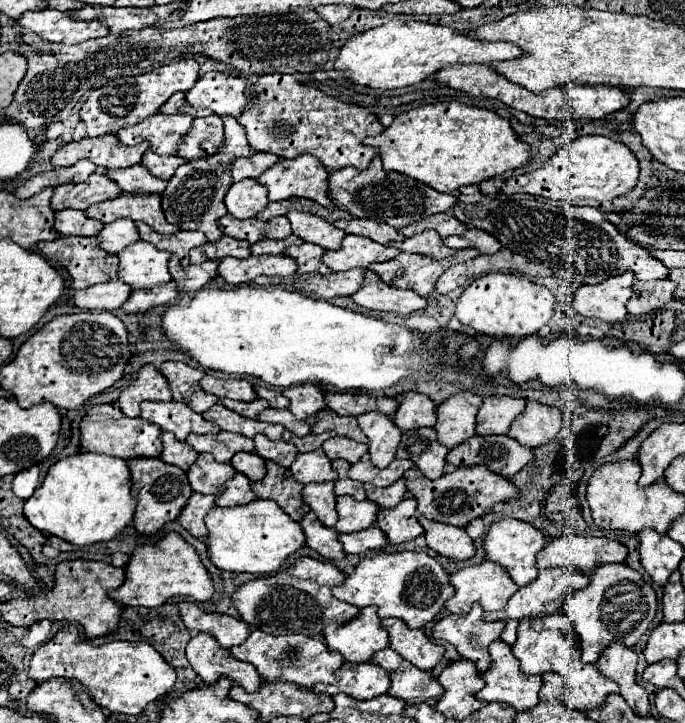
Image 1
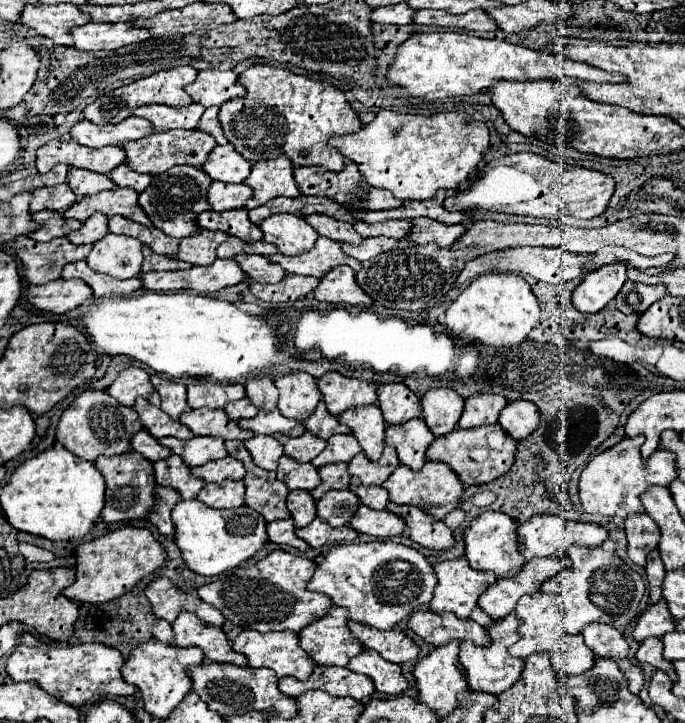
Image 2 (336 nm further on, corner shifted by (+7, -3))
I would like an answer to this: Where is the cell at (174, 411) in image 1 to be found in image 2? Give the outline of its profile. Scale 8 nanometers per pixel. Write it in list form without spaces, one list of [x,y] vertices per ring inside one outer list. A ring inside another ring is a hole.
[[[139,398],[133,406],[141,418],[141,424],[153,438],[163,438],[163,436],[173,436],[179,440],[189,440],[193,438],[193,432],[183,426],[179,420],[171,420],[161,408],[149,404],[145,398]]]

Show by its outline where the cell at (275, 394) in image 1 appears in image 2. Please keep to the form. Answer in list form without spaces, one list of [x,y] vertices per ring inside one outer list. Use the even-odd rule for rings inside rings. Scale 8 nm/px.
[[[257,376],[245,382],[247,398],[259,410],[275,410],[277,408],[277,388],[271,376]]]

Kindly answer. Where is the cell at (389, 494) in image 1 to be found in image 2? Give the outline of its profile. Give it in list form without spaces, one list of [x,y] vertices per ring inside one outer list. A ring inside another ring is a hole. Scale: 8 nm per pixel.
[[[357,486],[355,494],[359,496],[359,500],[373,508],[373,510],[385,510],[389,498],[387,498],[387,490],[383,486]]]

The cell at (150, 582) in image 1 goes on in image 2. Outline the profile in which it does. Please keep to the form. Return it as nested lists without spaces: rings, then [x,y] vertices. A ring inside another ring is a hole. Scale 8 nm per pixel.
[[[125,526],[113,530],[101,538],[91,542],[83,542],[73,548],[75,554],[75,582],[63,590],[63,596],[71,598],[73,602],[109,602],[125,592],[129,592],[141,578],[153,574],[165,562],[163,546],[153,538],[147,528],[133,528]]]

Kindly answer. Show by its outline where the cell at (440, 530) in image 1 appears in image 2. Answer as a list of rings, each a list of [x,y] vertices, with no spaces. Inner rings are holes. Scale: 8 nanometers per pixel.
[[[393,502],[387,504],[387,510],[393,514],[399,514],[401,520],[407,524],[407,536],[433,550],[445,550],[455,544],[453,540],[453,530],[445,526],[441,520],[435,520],[431,514],[423,512],[421,508],[415,506],[397,506]]]

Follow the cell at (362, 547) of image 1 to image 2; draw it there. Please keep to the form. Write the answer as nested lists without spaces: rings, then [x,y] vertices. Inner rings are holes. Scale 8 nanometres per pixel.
[[[315,518],[309,526],[295,530],[301,540],[305,540],[309,546],[325,546],[325,544],[351,544],[357,538],[357,532],[349,526],[331,528],[321,518]]]

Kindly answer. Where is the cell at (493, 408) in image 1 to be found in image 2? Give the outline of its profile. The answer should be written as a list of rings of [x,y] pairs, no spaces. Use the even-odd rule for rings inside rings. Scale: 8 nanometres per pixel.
[[[473,394],[465,400],[465,410],[459,420],[459,428],[475,428],[483,424],[495,424],[499,412],[507,404],[499,394]]]

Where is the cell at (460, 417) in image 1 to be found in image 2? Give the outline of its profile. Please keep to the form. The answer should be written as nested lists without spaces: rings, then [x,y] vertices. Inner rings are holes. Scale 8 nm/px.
[[[431,388],[421,398],[421,416],[435,436],[451,432],[463,412],[463,398],[451,388]]]

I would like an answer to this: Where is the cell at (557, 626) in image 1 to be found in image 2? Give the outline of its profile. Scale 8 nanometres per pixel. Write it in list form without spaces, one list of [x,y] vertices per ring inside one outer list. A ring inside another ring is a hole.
[[[543,592],[527,594],[527,596],[519,598],[515,612],[523,620],[523,624],[517,628],[517,632],[521,634],[521,640],[509,648],[511,656],[527,658],[533,652],[545,650],[551,654],[553,668],[557,672],[565,672],[565,674],[583,674],[595,664],[595,654],[585,646],[583,636],[581,634],[569,634],[563,630],[563,626],[561,626],[563,608],[561,608],[561,600],[557,596],[543,594]]]

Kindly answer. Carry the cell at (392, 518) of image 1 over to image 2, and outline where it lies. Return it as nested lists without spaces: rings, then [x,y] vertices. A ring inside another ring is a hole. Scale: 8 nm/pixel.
[[[359,504],[359,510],[351,518],[349,526],[361,534],[369,534],[375,538],[391,538],[391,536],[403,534],[403,530],[407,528],[399,516],[395,516],[387,510],[381,510],[381,512],[371,510],[365,504]]]

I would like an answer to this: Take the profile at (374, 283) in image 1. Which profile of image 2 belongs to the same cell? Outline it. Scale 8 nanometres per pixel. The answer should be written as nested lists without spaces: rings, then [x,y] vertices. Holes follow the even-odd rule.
[[[337,266],[327,272],[319,286],[313,290],[313,296],[321,302],[331,304],[351,304],[351,306],[371,306],[373,300],[359,288],[355,272],[349,266]]]

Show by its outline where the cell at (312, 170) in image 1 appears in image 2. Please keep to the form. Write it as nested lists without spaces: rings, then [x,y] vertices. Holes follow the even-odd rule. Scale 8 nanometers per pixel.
[[[287,156],[255,162],[245,184],[251,186],[253,190],[251,200],[247,200],[249,210],[263,206],[265,202],[277,196],[287,196],[287,198],[299,196],[297,184],[293,180],[293,164]]]

